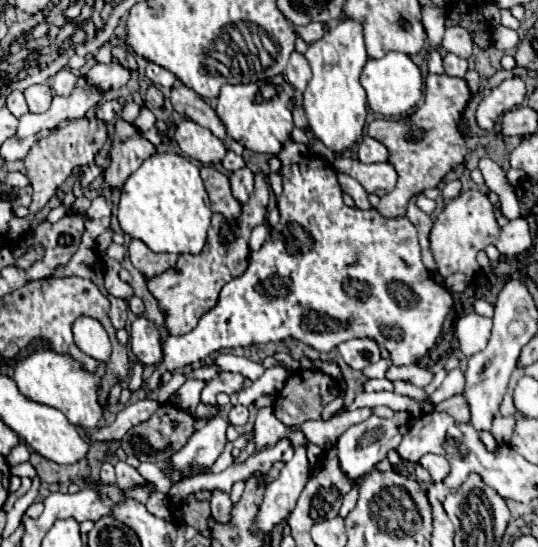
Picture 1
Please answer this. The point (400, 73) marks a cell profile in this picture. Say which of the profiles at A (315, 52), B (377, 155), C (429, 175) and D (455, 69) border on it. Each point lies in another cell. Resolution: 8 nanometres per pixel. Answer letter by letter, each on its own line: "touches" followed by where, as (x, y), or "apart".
A: touches (361, 85)
B: apart
C: touches (414, 108)
D: apart

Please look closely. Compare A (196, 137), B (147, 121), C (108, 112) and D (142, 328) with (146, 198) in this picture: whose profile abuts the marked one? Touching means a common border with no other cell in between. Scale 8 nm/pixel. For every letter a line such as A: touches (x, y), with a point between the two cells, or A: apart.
A: touches (193, 161)
B: apart
C: apart
D: apart

